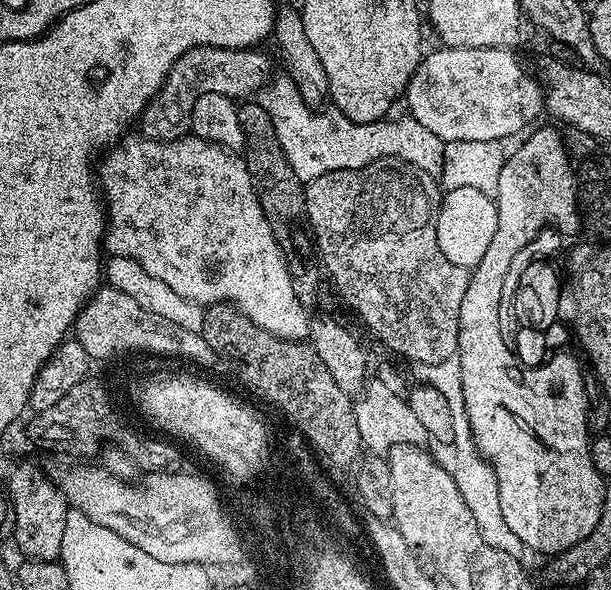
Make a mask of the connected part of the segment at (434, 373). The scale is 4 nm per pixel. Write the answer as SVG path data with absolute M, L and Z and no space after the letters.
M455 356L448 360L439 360L436 364L419 362L413 370L415 383L436 388L436 392L441 392L444 400L448 400L454 437L452 473L460 496L464 496L464 504L468 504L468 512L472 512L472 520L476 520L477 531L480 532L480 536L484 536L485 542L492 544L492 548L500 548L500 552L508 552L508 556L521 559L524 547L520 536L516 536L516 532L508 528L504 520L504 511L500 509L500 484L496 480L496 472L476 448L472 428L468 424L468 412L464 408L464 375L460 372L460 360Z

